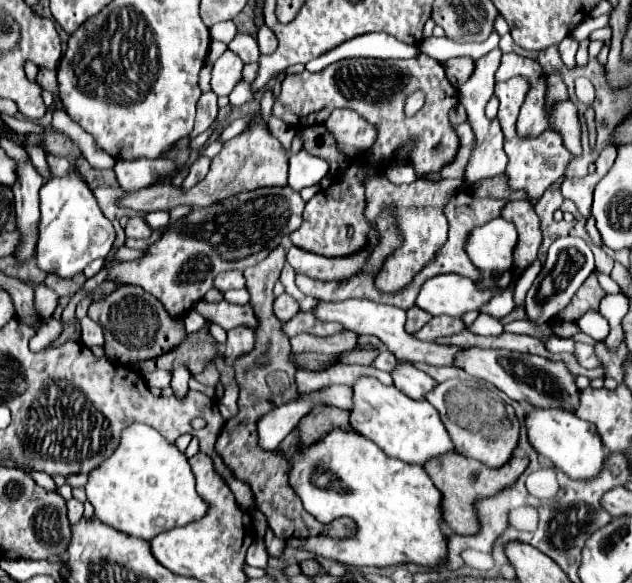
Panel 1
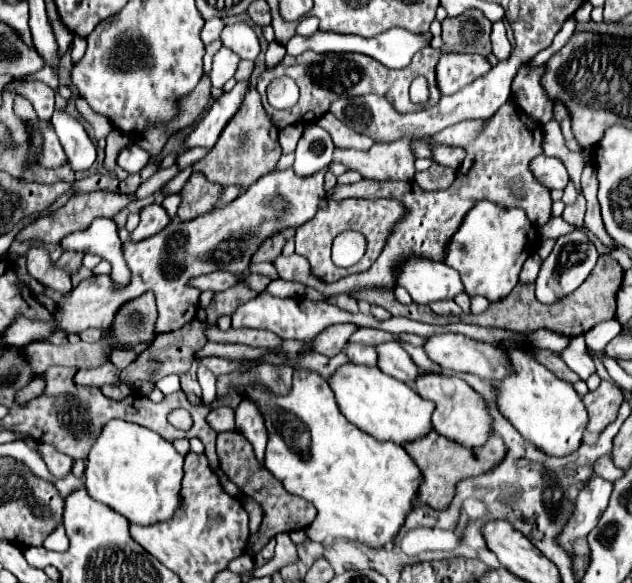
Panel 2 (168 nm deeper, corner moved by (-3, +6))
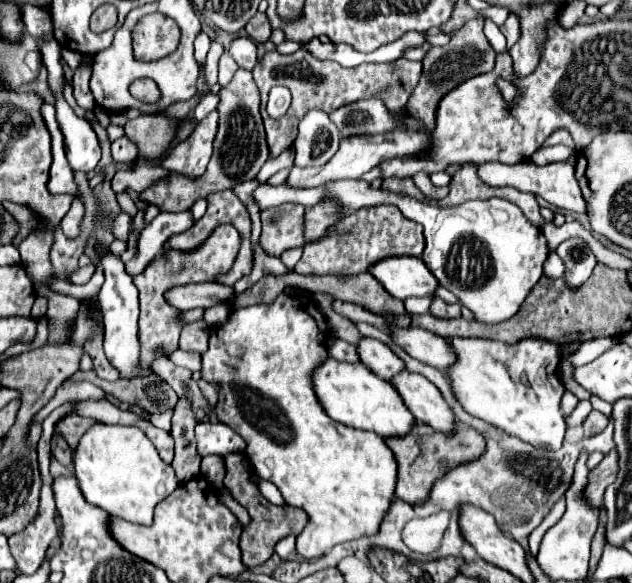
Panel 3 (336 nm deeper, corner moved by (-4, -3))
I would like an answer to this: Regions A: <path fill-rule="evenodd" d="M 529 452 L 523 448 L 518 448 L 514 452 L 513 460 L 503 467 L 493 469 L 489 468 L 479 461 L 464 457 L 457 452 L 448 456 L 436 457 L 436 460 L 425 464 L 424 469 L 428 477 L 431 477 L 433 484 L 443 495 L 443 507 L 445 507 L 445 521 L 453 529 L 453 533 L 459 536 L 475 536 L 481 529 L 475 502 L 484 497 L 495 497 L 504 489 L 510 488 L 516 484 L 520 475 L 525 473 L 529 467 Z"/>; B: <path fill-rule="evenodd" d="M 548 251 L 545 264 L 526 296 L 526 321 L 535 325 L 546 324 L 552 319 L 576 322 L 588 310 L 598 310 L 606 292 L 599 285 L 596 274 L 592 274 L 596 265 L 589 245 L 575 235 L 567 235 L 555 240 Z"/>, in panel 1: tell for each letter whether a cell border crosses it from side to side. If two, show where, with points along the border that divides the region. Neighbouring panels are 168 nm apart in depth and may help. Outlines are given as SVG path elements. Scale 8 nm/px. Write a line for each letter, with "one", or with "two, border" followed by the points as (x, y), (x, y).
A: one
B: two, border (591, 274), (572, 296), (555, 318)

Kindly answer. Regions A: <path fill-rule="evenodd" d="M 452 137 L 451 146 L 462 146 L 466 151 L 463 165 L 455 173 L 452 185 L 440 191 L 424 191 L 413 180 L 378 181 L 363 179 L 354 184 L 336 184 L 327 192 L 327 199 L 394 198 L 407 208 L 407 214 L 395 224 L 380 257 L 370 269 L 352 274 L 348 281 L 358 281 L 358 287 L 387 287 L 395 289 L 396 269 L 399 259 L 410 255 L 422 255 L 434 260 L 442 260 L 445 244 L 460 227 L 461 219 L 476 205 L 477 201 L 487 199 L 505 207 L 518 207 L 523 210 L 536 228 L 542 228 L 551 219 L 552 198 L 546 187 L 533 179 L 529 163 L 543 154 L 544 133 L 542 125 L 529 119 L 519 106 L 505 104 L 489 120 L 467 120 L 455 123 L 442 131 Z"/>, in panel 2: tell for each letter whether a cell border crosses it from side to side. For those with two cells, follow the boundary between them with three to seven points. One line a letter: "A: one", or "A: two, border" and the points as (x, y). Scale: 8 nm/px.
A: one

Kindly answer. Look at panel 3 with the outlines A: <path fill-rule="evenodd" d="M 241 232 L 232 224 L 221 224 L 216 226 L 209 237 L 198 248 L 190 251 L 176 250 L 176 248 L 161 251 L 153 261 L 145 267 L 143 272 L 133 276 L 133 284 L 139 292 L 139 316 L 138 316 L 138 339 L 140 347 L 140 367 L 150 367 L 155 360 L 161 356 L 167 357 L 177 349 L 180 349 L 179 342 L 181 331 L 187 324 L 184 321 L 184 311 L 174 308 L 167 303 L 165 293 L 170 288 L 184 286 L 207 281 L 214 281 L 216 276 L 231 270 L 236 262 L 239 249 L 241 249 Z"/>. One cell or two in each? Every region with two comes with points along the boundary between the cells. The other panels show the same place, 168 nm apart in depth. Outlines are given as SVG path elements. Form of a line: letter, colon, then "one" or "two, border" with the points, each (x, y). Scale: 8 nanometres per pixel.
A: one

